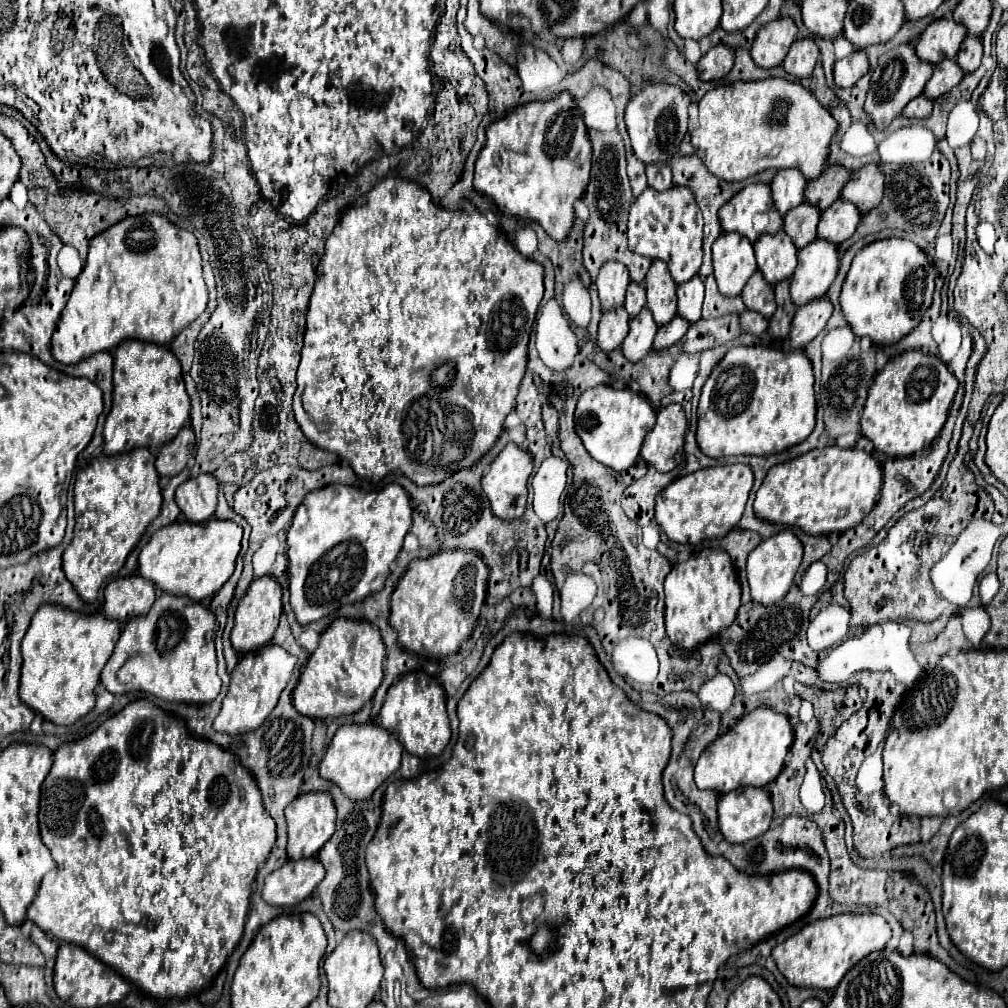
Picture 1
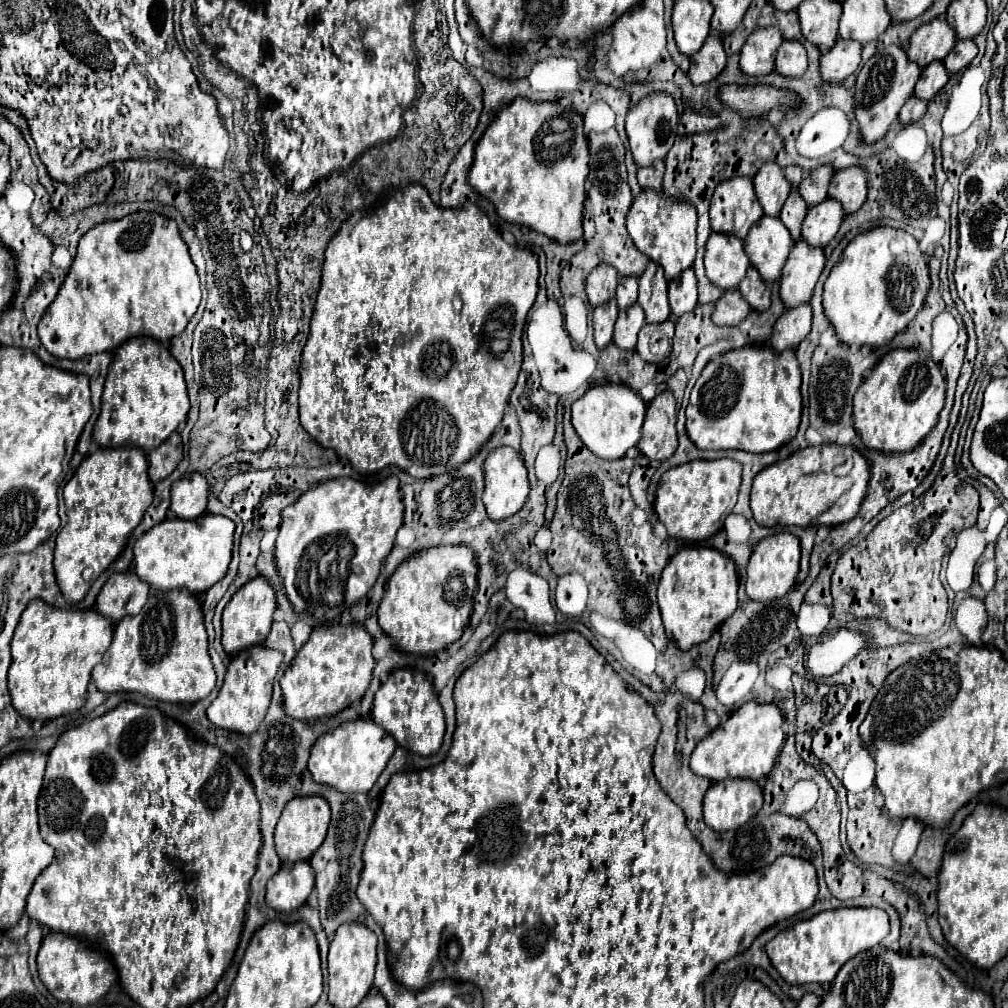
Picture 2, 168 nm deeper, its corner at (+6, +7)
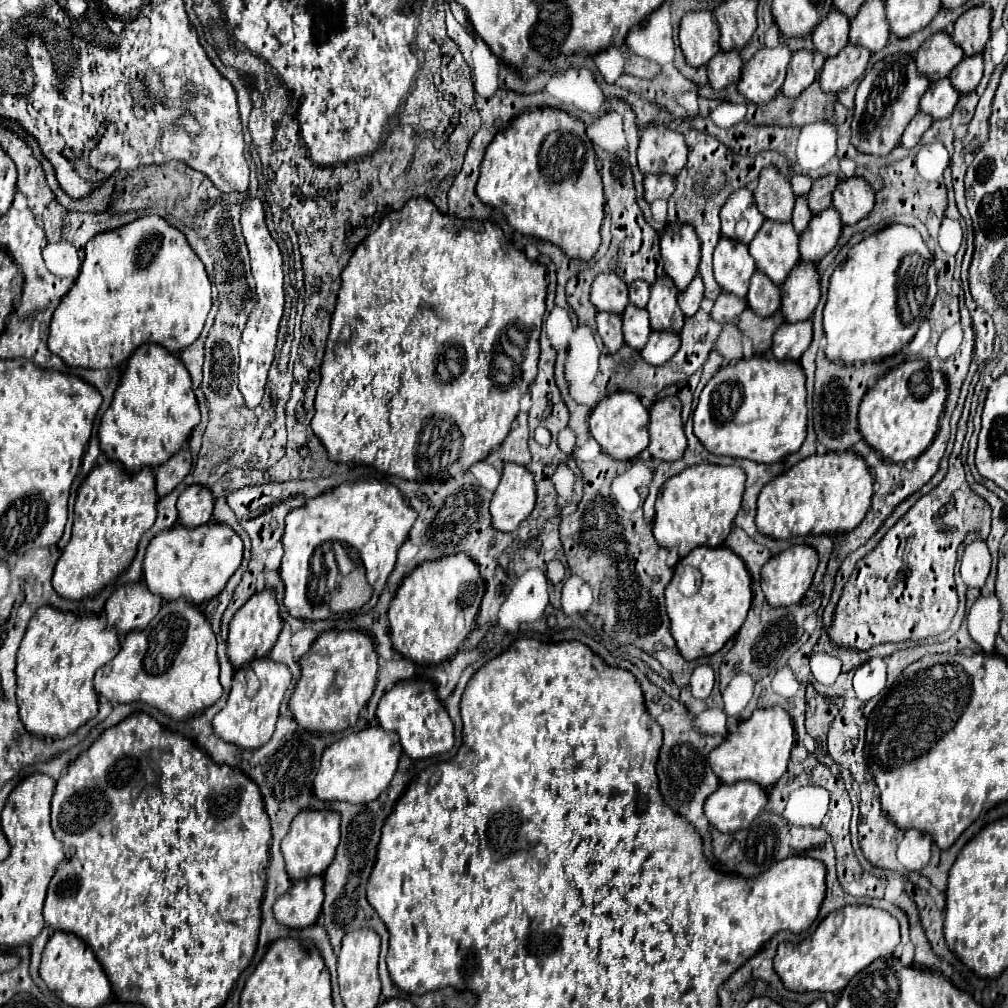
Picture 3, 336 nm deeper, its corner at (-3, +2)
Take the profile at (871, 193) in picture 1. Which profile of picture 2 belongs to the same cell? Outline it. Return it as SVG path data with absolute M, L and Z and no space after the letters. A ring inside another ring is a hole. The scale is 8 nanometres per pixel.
M861 167L835 171L829 185L829 197L837 199L847 213L857 211L867 199L867 171Z

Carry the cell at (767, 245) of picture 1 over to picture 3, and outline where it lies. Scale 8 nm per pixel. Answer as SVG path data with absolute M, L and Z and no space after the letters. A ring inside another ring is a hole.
M766 220L750 242L750 256L760 272L764 272L774 284L782 284L800 260L798 234L790 222L782 224Z

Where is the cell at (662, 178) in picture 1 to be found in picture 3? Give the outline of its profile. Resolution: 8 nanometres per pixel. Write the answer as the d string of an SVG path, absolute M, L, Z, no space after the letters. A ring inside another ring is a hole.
M648 174L644 178L644 200L652 204L658 198L668 200L674 192L674 178L662 174Z

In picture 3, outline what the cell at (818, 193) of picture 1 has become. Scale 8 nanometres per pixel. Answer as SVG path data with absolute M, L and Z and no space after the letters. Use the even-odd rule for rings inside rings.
M828 174L828 176L814 180L812 190L806 196L812 214L818 214L818 212L826 210L828 206L832 206L832 192L834 192L836 184L838 184L838 178L834 174Z

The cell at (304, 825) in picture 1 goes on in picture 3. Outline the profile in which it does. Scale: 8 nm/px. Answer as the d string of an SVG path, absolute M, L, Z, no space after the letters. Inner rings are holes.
M302 810L290 826L290 832L282 840L282 854L286 872L292 882L308 876L322 876L334 860L336 846L340 842L340 814L332 810Z

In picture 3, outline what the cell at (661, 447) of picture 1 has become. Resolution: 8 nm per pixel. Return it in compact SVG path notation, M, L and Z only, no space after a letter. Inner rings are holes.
M666 396L650 408L650 454L654 460L674 462L684 456L686 436L680 418L682 404L676 396Z

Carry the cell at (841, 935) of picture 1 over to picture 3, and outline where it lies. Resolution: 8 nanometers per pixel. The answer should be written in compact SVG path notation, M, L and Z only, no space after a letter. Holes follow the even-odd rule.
M844 906L826 916L812 936L800 944L782 942L774 956L774 970L784 988L794 992L842 992L852 976L874 960L890 956L900 944L898 920L874 906Z

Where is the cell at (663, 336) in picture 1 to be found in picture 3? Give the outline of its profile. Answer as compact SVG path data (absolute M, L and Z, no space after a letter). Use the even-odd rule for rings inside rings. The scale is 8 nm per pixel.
M652 332L648 344L640 350L642 358L652 364L652 366L660 366L666 360L670 360L670 356L678 350L678 334L672 332Z

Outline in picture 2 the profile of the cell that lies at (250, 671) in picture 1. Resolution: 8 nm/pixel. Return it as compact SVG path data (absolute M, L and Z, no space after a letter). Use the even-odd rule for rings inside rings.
M255 645L237 653L227 667L225 681L223 681L223 687L219 689L217 699L207 707L207 719L219 729L237 731L245 735L253 733L259 727L271 703L273 681L275 681L281 661L283 661L281 651L269 649L265 645Z

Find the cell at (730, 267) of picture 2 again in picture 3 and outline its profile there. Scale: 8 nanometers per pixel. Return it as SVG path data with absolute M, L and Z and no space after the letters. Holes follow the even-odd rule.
M720 238L718 246L714 250L714 278L722 290L736 294L738 298L746 298L754 270L756 270L756 266L754 266L752 256L748 254L746 244L742 244L740 240L734 240L734 238Z

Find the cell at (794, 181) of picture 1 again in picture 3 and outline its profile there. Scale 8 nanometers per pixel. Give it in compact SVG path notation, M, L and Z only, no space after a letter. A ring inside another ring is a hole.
M764 168L758 184L754 186L754 200L758 210L776 222L790 222L794 208L794 194L788 178L784 178L776 168Z

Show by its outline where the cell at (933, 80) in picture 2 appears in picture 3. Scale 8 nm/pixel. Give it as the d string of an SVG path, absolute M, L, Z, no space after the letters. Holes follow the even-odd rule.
M948 80L932 82L920 100L920 112L932 116L934 120L948 118L954 112L958 98L960 94L954 90L954 86Z

